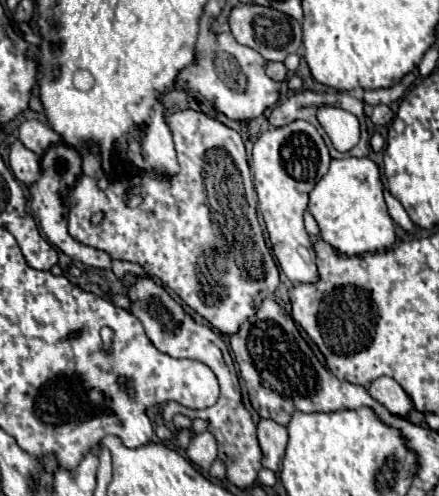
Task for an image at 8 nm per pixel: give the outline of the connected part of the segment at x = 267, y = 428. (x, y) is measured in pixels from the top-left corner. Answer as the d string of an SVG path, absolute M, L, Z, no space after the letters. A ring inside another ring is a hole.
M261 419L257 423L257 437L263 451L263 467L279 473L281 459L287 449L287 429L275 421Z

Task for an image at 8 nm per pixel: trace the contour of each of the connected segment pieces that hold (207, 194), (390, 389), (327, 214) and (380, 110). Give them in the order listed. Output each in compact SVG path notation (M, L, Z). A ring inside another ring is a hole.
M183 109L183 111L177 111L173 115L167 117L171 129L173 129L173 141L175 141L175 151L177 151L177 159L179 159L179 165L181 165L181 171L177 177L171 177L171 181L161 181L157 179L155 175L133 175L133 177L121 177L117 175L109 187L105 191L101 191L95 183L93 177L87 177L83 175L83 179L79 179L73 189L69 191L71 193L71 237L83 245L89 245L93 249L99 249L99 251L105 251L111 259L119 259L119 261L131 261L131 263L139 263L151 277L157 277L161 279L161 283L165 287L169 287L173 293L177 293L183 303L187 307L191 307L193 311L197 311L203 319L207 319L211 323L213 329L217 329L219 333L223 335L233 335L241 329L241 325L253 317L257 313L257 307L255 307L255 297L259 293L275 293L277 287L279 287L279 269L271 257L271 251L265 243L265 237L263 237L263 229L259 225L259 219L257 219L257 191L253 187L253 177L251 177L251 171L249 171L249 163L247 163L247 153L245 153L245 145L243 145L243 139L237 131L225 127L223 123L219 123L217 119L211 119L207 117L205 113L201 111L191 111L191 109ZM133 189L135 193L141 193L143 197L143 203L135 209L129 209L125 205L125 197L127 197L127 191ZM101 209L105 213L105 225L93 225L89 221L89 217Z
M379 377L369 385L369 395L379 401L383 407L387 407L389 413L403 417L411 411L411 399L407 397L407 393L401 389L401 385L397 381L393 381L391 377Z
M369 157L333 159L329 173L309 195L309 211L321 229L321 239L343 255L375 253L395 243L395 223L383 199L379 165Z
M375 105L371 119L375 125L389 125L393 121L393 111L387 105Z

